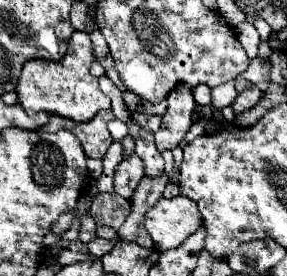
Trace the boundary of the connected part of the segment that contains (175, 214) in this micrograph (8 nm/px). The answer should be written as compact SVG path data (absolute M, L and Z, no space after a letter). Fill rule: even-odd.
M184 195L172 199L162 197L146 213L144 225L154 241L154 249L168 251L202 227L202 215L198 213L198 205Z

